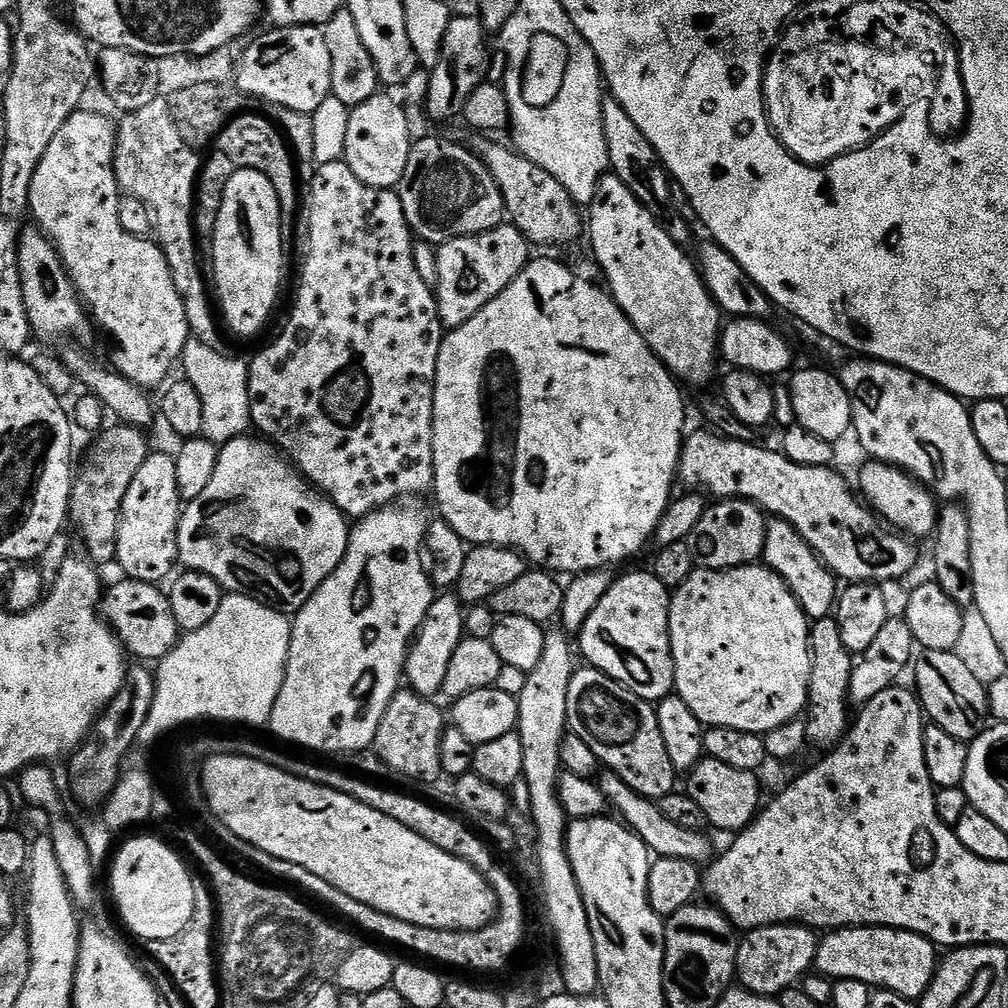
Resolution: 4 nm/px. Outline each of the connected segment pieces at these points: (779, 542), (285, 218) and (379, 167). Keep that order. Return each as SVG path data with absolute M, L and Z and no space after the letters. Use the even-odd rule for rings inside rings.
M772 518L767 521L767 525L763 563L773 572L777 572L782 578L782 582L786 582L786 586L794 594L798 606L809 621L815 622L831 617L834 612L834 605L838 600L837 577L828 571L828 567L820 561L814 549L800 537L798 530L794 526L790 526L790 522Z
M241 114L235 120L229 120L228 125L221 130L215 139L215 151L226 154L233 170L245 168L267 172L274 190L280 196L280 221L286 226L292 226L298 219L298 199L296 200L296 168L293 153L289 145L280 135L281 129L272 124L264 116L248 116ZM293 164L293 165L292 165Z
M377 94L350 111L350 130L346 130L343 161L361 182L374 188L395 189L406 171L414 143L408 116L396 100Z

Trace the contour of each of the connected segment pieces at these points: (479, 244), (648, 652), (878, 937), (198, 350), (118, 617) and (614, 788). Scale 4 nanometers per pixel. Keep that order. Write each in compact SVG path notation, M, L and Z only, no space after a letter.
M503 222L498 227L486 230L484 233L474 233L472 236L454 237L451 240L443 241L436 248L438 274L434 285L434 295L440 311L440 320L445 329L461 328L470 318L474 318L474 314L482 311L498 294L502 294L502 290L506 290L506 286L510 286L510 282L514 282L514 278L518 278L518 274L522 274L522 270L528 265L530 259L528 248L530 249L528 237L520 233L509 222Z
M650 570L628 572L621 580L620 577L613 579L578 633L587 663L597 666L643 700L659 702L673 695L676 671L668 633L669 603L670 589L662 586Z
M857 926L837 928L816 946L815 971L819 975L837 980L866 982L873 989L897 992L907 1000L916 1002L936 977L938 967L937 945L925 936L907 932L901 928Z
M190 336L180 359L180 368L185 372L185 379L194 386L202 399L201 435L217 446L235 440L238 435L245 435L252 424L249 406L249 363L227 356L203 346L202 342Z
M120 578L112 589L102 596L102 615L112 627L116 637L129 657L137 656L137 661L159 662L166 654L176 649L176 642L182 635L180 623L174 618L174 610L169 593L163 587L147 584L141 580Z
M607 770L601 772L598 785L605 801L611 807L612 804L616 807L617 813L615 812L615 815L636 833L638 839L647 846L649 853L655 854L657 857L682 858L697 866L703 865L713 855L712 848L708 845L708 840L704 837L703 831L686 830L682 826L670 822L670 818L666 818L662 814L659 803L635 792L631 786L614 773Z

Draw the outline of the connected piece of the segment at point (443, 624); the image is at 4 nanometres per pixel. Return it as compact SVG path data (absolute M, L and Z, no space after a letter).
M450 592L437 595L405 656L402 670L411 691L426 699L433 699L443 691L447 667L464 635L464 608L457 595Z

